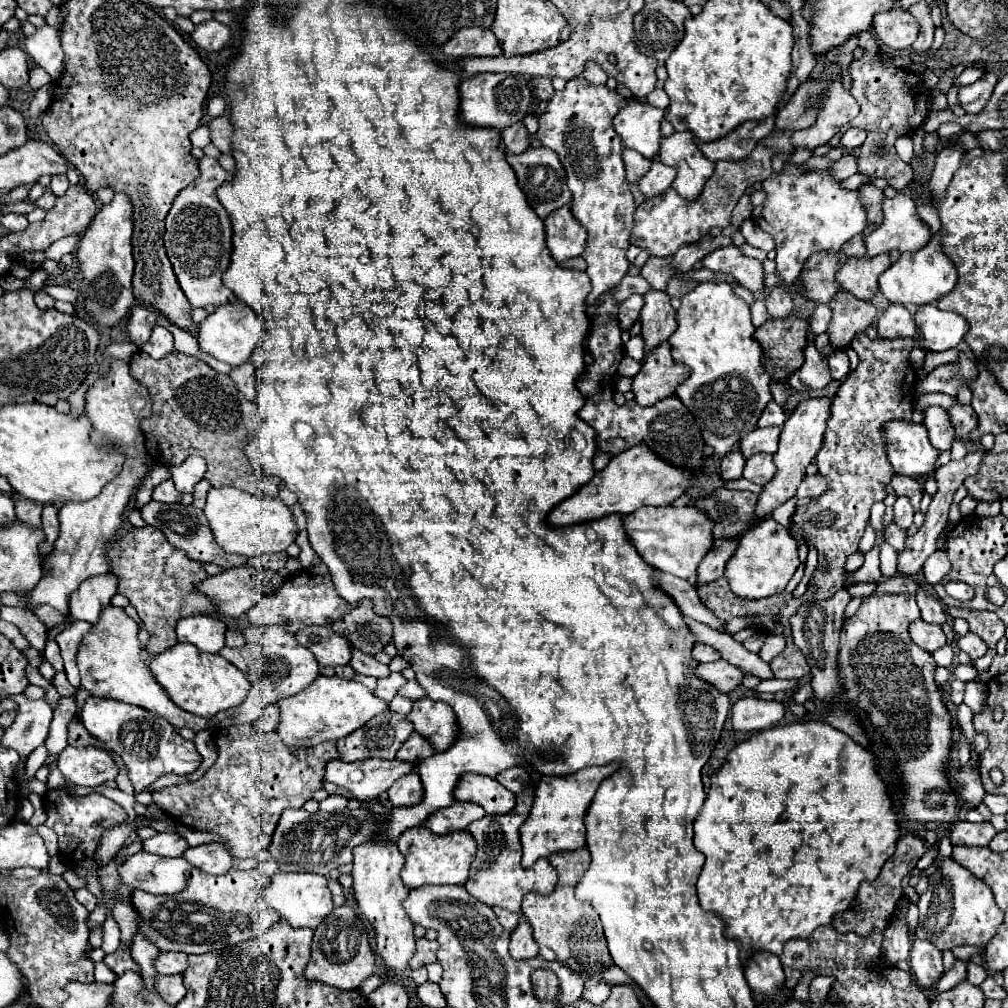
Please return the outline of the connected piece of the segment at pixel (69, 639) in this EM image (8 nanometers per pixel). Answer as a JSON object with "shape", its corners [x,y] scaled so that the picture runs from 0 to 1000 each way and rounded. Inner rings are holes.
{"shape":[[[72,616],[72,620],[68,624],[64,624],[63,628],[57,630],[57,640],[61,642],[61,650],[64,656],[64,668],[67,676],[73,682],[79,681],[79,668],[76,661],[76,646],[78,640],[82,636],[84,630],[88,630],[90,620],[84,616]]]}

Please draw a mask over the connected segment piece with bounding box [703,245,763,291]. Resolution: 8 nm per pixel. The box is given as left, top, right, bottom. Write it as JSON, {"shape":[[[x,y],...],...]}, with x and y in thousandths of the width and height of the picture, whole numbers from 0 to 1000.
{"shape":[[[729,243],[709,247],[697,257],[699,267],[709,271],[723,271],[727,273],[739,287],[753,289],[757,285],[757,265],[755,259],[737,253],[737,249]]]}

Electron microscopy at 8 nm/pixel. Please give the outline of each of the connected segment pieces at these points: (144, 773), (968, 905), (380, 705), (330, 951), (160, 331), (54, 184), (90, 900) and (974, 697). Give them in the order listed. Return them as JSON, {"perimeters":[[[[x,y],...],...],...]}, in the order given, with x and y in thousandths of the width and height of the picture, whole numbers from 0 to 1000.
{"perimeters":[[[[86,691],[80,705],[80,715],[92,731],[96,731],[108,743],[112,743],[122,751],[122,755],[128,761],[128,773],[134,781],[134,787],[146,785],[148,779],[152,779],[160,769],[166,767],[188,769],[199,759],[199,749],[189,735],[182,733],[166,717],[166,713],[160,713],[158,709],[150,709],[140,701],[124,699],[120,695]]],[[[936,852],[930,866],[922,870],[922,882],[912,890],[912,918],[908,922],[908,930],[926,936],[932,943],[945,941],[949,938],[979,938],[987,928],[991,916],[995,914],[995,904],[987,896],[987,888],[979,876],[969,872],[957,860],[949,858],[945,852]]],[[[316,670],[305,684],[301,684],[295,689],[283,691],[275,695],[275,701],[279,705],[279,717],[275,721],[277,731],[285,739],[314,739],[318,735],[336,735],[350,727],[352,723],[360,721],[366,713],[380,709],[386,705],[386,697],[380,693],[374,693],[362,680],[340,674],[340,672],[322,672]]],[[[340,898],[332,900],[320,914],[318,920],[313,922],[311,928],[311,938],[309,938],[309,951],[303,959],[303,969],[305,973],[316,973],[340,983],[350,983],[354,981],[368,965],[372,959],[372,947],[366,939],[366,928],[356,912],[354,904]]],[[[154,322],[148,340],[144,340],[140,346],[144,350],[148,350],[152,356],[162,356],[162,354],[166,354],[168,350],[174,348],[174,344],[172,344],[172,332],[164,324]]],[[[53,174],[51,176],[51,191],[53,193],[63,193],[64,189],[66,189],[66,186],[68,186],[68,180],[66,180],[66,174]]],[[[84,880],[82,882],[78,882],[78,884],[74,884],[74,892],[86,902],[86,904],[92,904],[94,902],[94,890],[92,890],[92,886],[90,884],[86,884]]],[[[961,676],[957,684],[957,697],[963,701],[965,707],[971,707],[979,693],[979,682],[969,676]]]]}

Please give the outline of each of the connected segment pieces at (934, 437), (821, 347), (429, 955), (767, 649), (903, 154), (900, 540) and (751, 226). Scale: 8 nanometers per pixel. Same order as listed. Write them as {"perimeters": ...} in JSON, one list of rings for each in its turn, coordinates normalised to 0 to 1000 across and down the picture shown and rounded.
{"perimeters":[[[[920,404],[918,406],[918,416],[916,422],[922,428],[922,436],[926,439],[926,443],[930,443],[932,447],[943,445],[943,438],[947,436],[947,426],[943,422],[943,414],[936,404]]],[[[820,330],[809,334],[809,344],[811,344],[811,348],[813,348],[814,352],[818,352],[818,354],[822,354],[822,352],[826,352],[826,350],[830,348],[830,346],[824,344],[824,340],[822,340],[822,336],[820,336]]],[[[422,930],[420,932],[414,932],[412,947],[406,953],[406,959],[408,961],[416,961],[416,959],[422,959],[422,957],[430,955],[434,951],[434,941],[436,941],[436,936],[434,934],[426,934]]],[[[761,630],[759,640],[753,646],[753,652],[763,658],[767,654],[767,650],[773,650],[777,644],[779,644],[779,636],[775,634],[775,630]]],[[[896,134],[888,140],[888,150],[892,154],[892,158],[896,160],[904,160],[906,156],[906,136],[904,134]]],[[[882,519],[880,523],[878,523],[878,537],[890,547],[890,549],[894,549],[894,545],[898,543],[898,527],[894,527],[888,519]]],[[[739,218],[733,226],[740,240],[756,248],[767,248],[769,240],[765,234],[757,230],[746,218]]]]}

